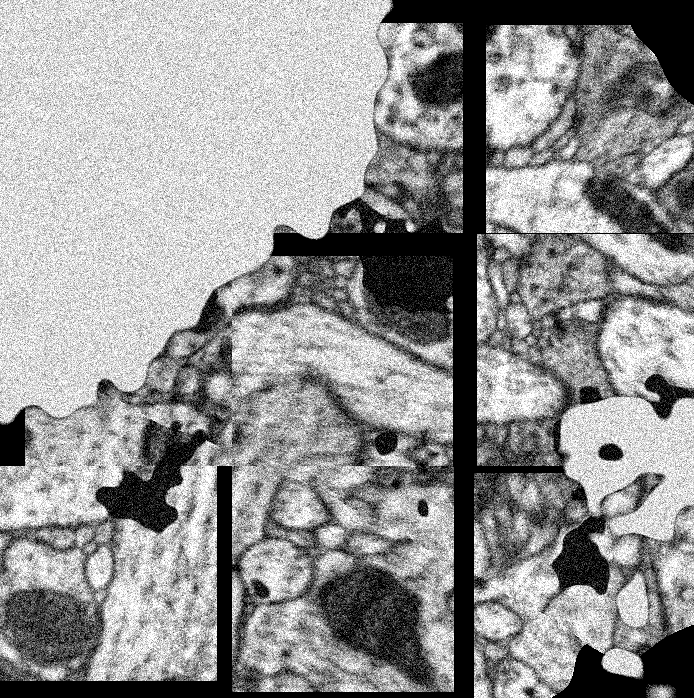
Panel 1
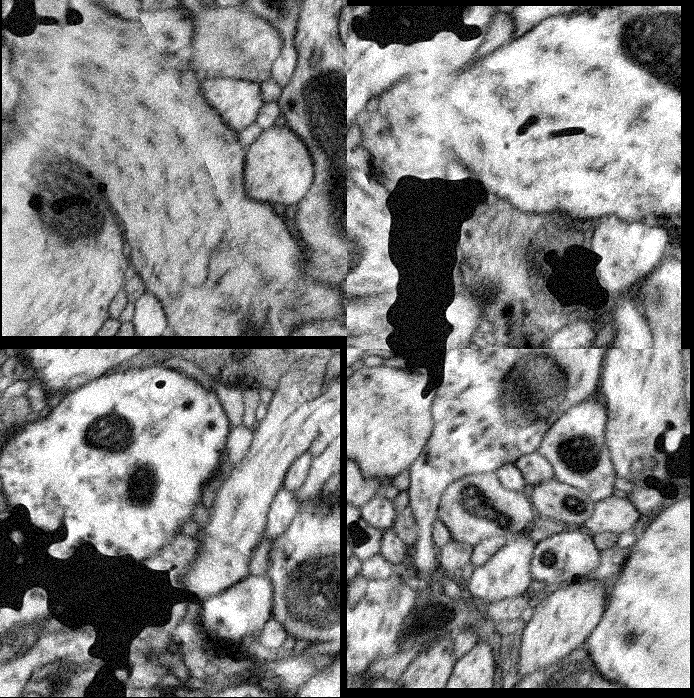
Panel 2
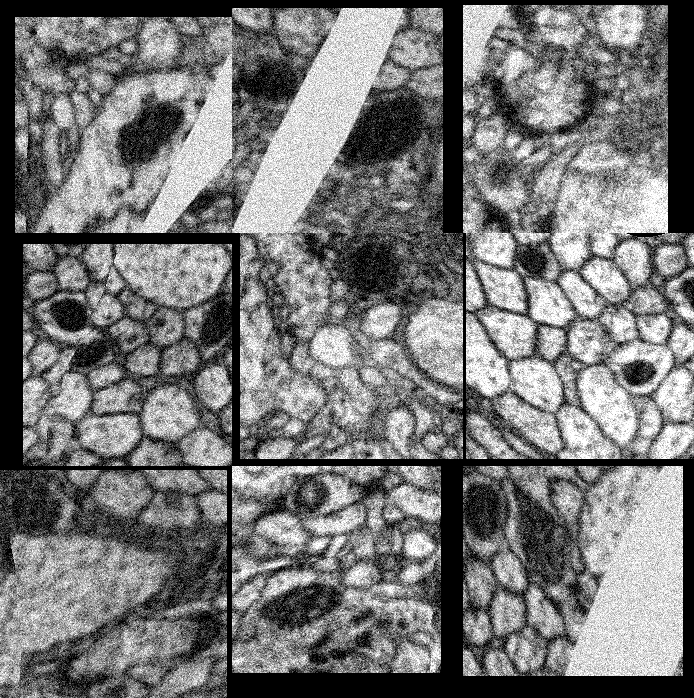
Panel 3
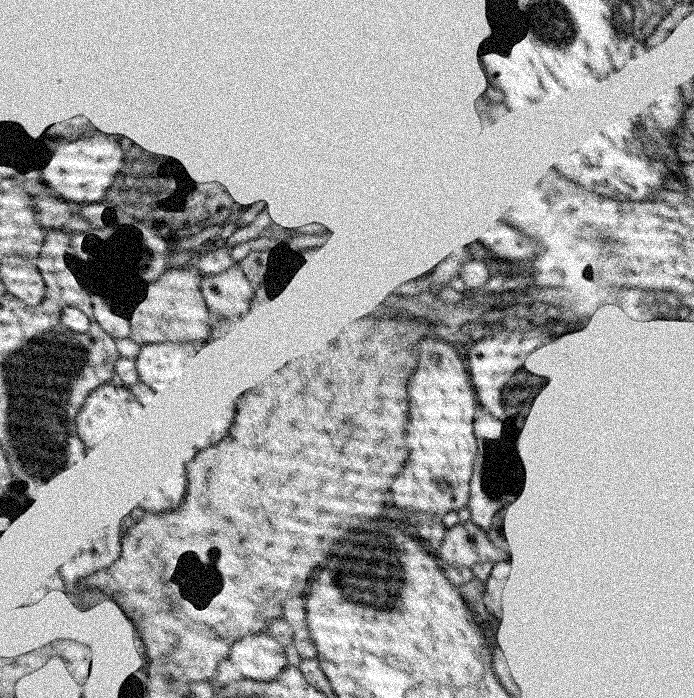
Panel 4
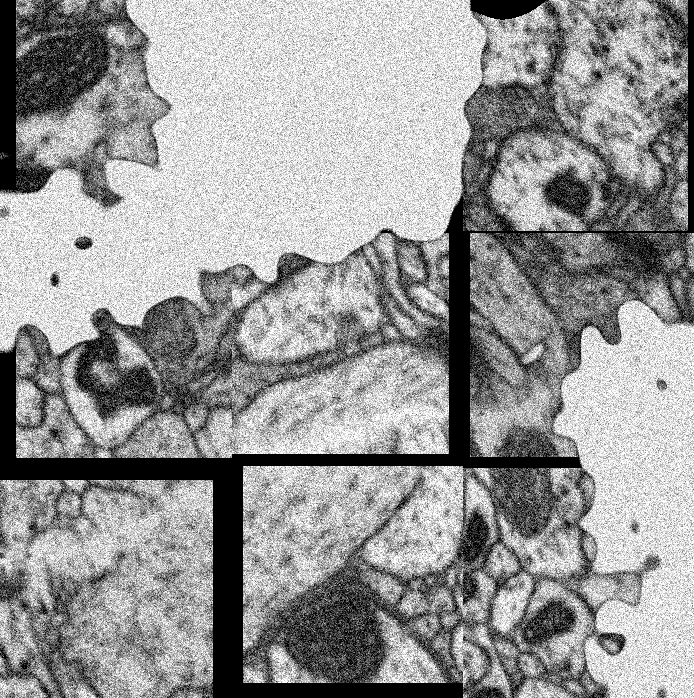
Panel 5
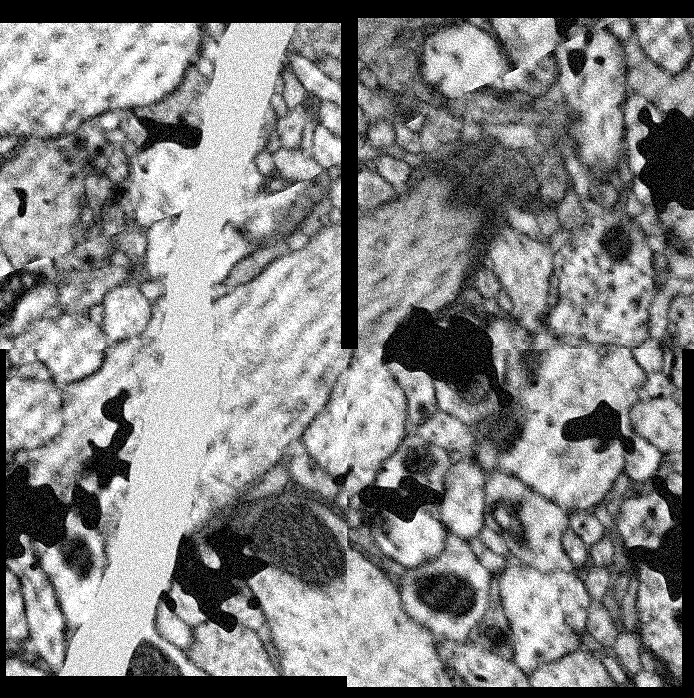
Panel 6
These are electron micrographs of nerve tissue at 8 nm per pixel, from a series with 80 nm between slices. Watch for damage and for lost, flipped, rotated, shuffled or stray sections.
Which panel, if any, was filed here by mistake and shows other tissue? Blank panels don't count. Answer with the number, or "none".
3

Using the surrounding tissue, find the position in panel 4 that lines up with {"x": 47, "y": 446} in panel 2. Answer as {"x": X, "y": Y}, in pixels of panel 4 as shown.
{"x": 614, "y": 47}

